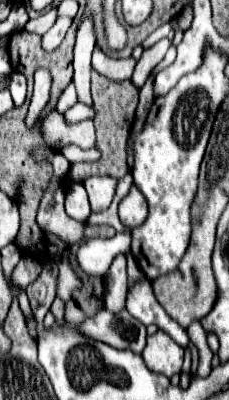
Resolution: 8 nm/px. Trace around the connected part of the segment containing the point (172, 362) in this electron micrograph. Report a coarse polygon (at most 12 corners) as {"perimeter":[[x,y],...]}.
{"perimeter":[[165,331],[147,337],[141,353],[153,373],[171,377],[183,363],[183,347]]}

